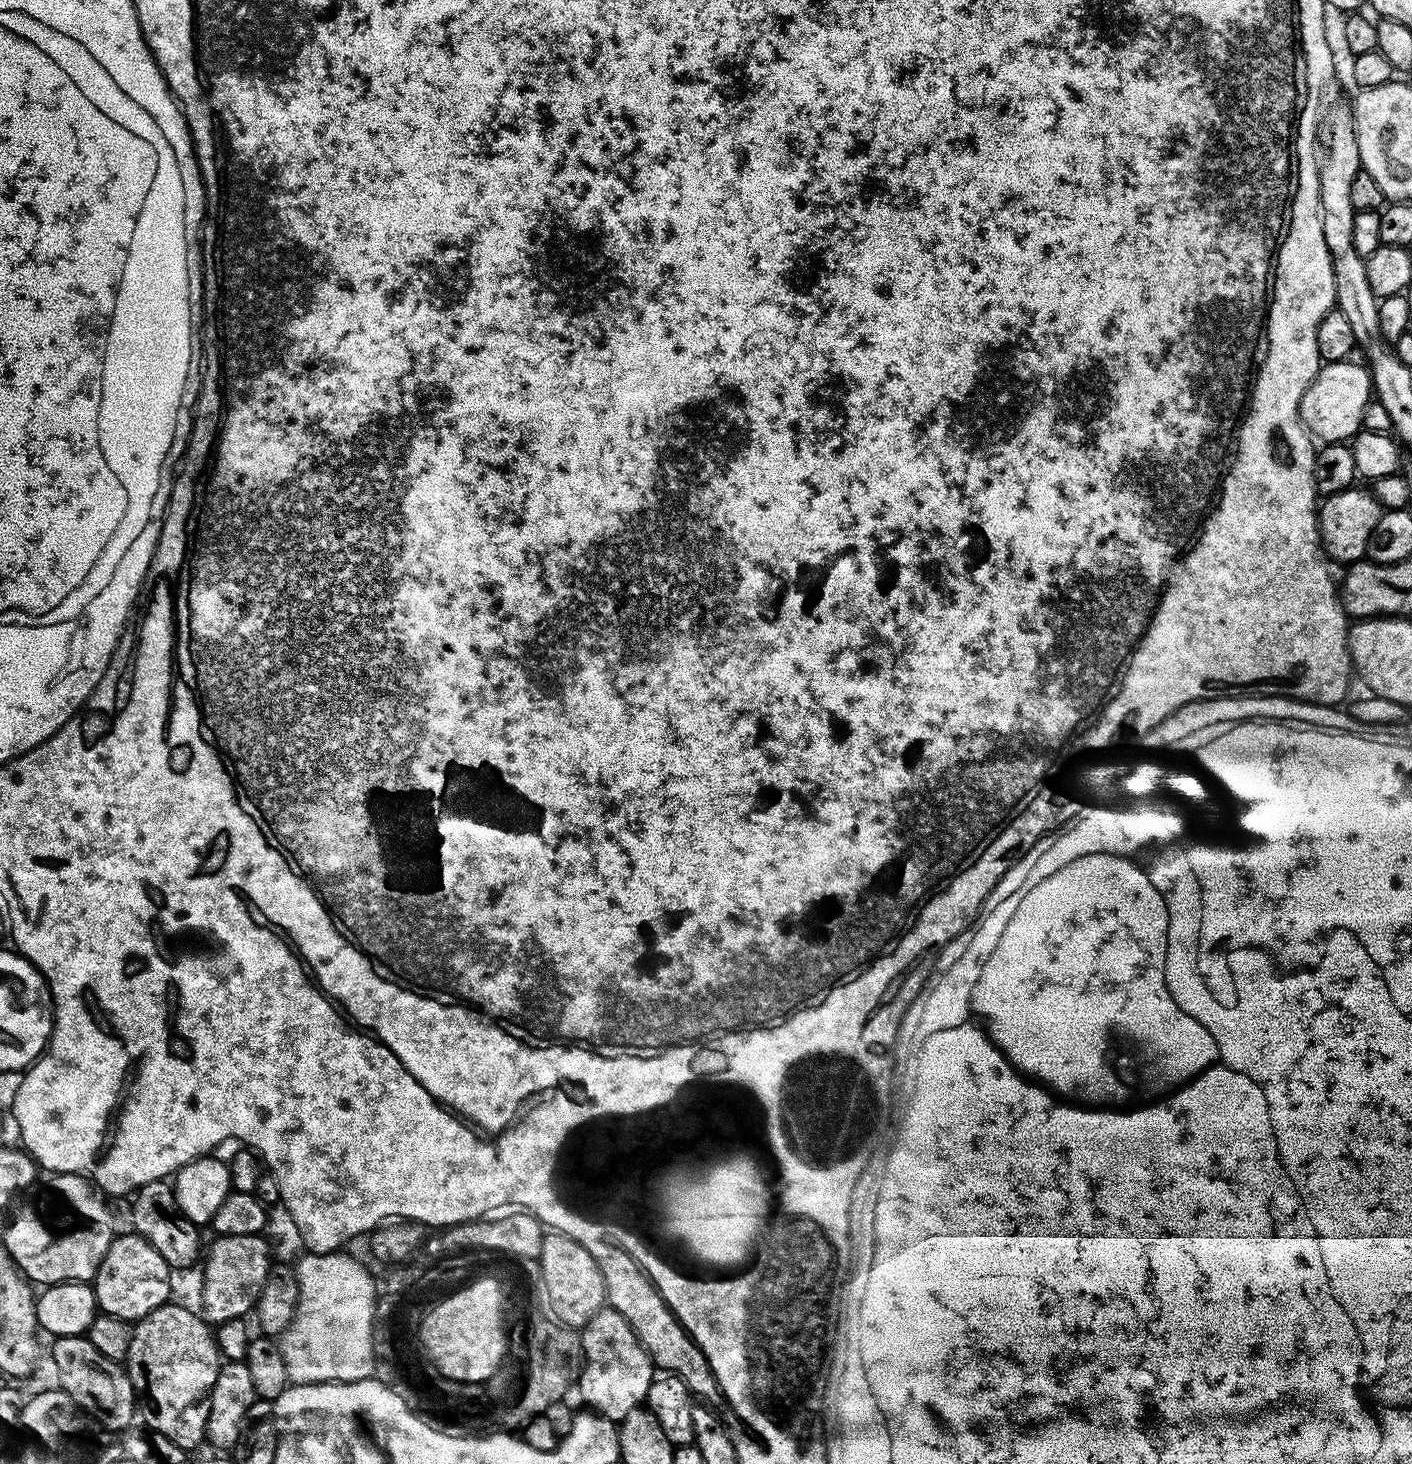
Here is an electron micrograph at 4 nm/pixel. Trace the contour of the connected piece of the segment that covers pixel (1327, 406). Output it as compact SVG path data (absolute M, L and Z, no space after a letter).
M1351 359L1325 363L1309 384L1300 403L1300 419L1320 442L1348 442L1363 425L1363 414L1373 399L1372 373Z

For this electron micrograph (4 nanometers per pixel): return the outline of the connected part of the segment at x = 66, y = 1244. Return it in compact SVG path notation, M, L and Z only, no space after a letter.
M60 1174L53 1180L56 1181L45 1196L25 1208L15 1209L16 1217L4 1232L3 1245L33 1285L91 1281L118 1232L112 1221L109 1197L87 1176Z

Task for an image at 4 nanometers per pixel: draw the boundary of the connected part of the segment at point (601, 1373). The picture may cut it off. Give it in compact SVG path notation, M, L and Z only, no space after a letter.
M605 1306L589 1324L585 1324L580 1336L583 1348L582 1367L578 1373L580 1396L588 1403L585 1405L589 1409L607 1416L609 1421L619 1422L626 1414L630 1414L630 1410L641 1407L647 1401L648 1391L654 1379L654 1361L648 1349L641 1343L640 1337L636 1335L630 1321L611 1306Z

